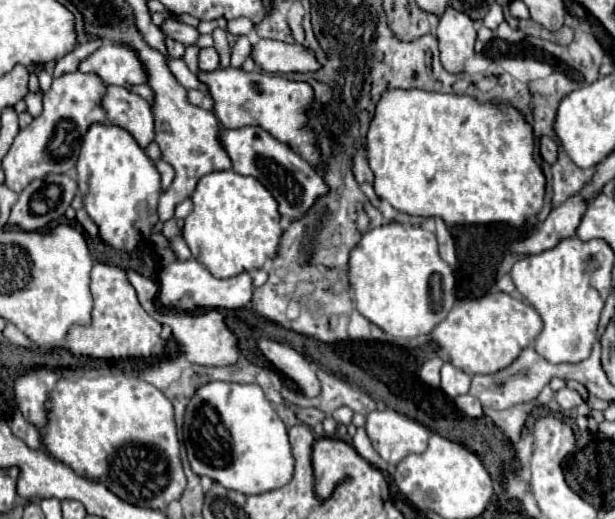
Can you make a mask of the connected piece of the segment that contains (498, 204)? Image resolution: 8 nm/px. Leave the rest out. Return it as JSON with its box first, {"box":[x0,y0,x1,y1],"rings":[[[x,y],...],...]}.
{"box":[367,90,545,226],"rings":[[[387,90],[367,132],[367,158],[375,172],[375,192],[399,212],[441,218],[447,226],[505,222],[523,226],[543,208],[545,176],[533,158],[533,128],[523,112],[505,102],[479,102],[473,96],[427,90]]]}

